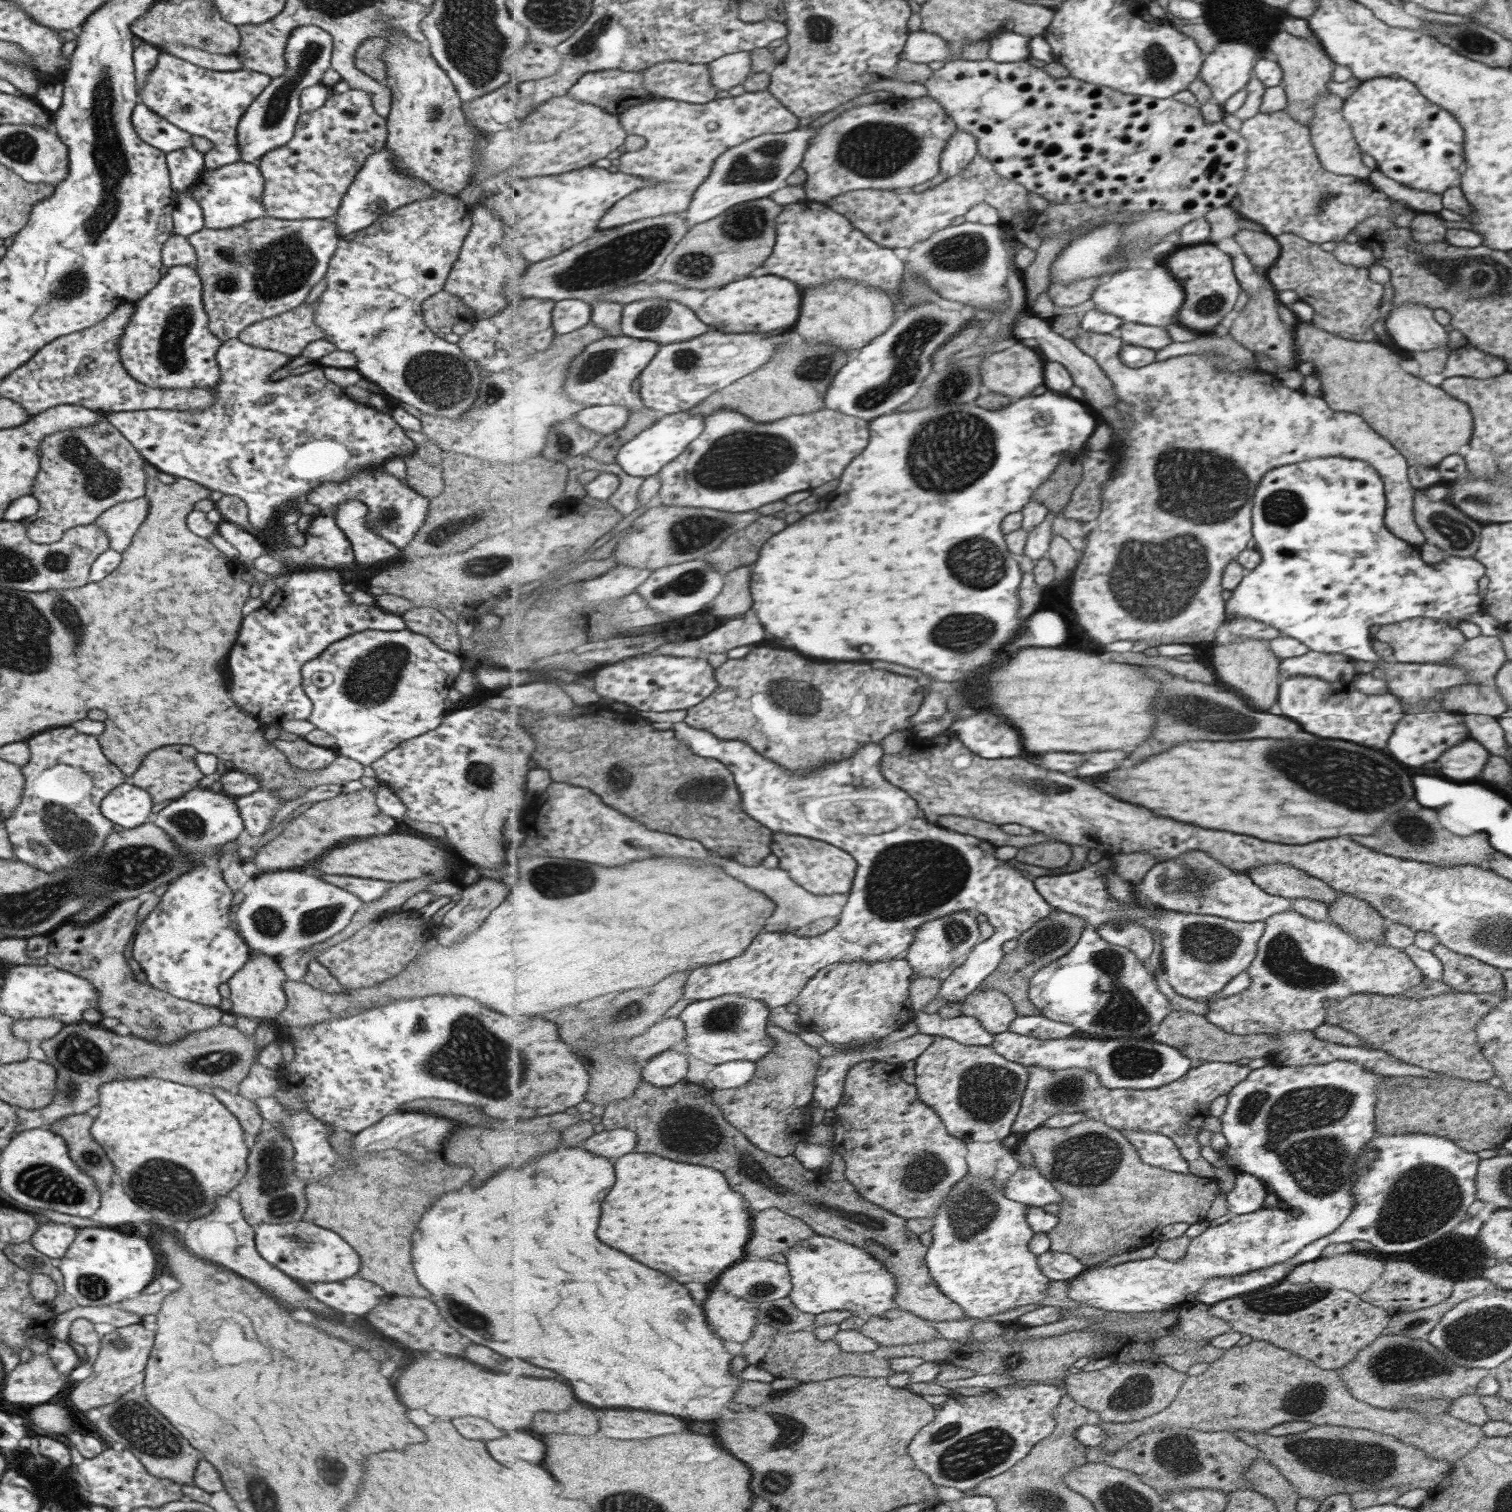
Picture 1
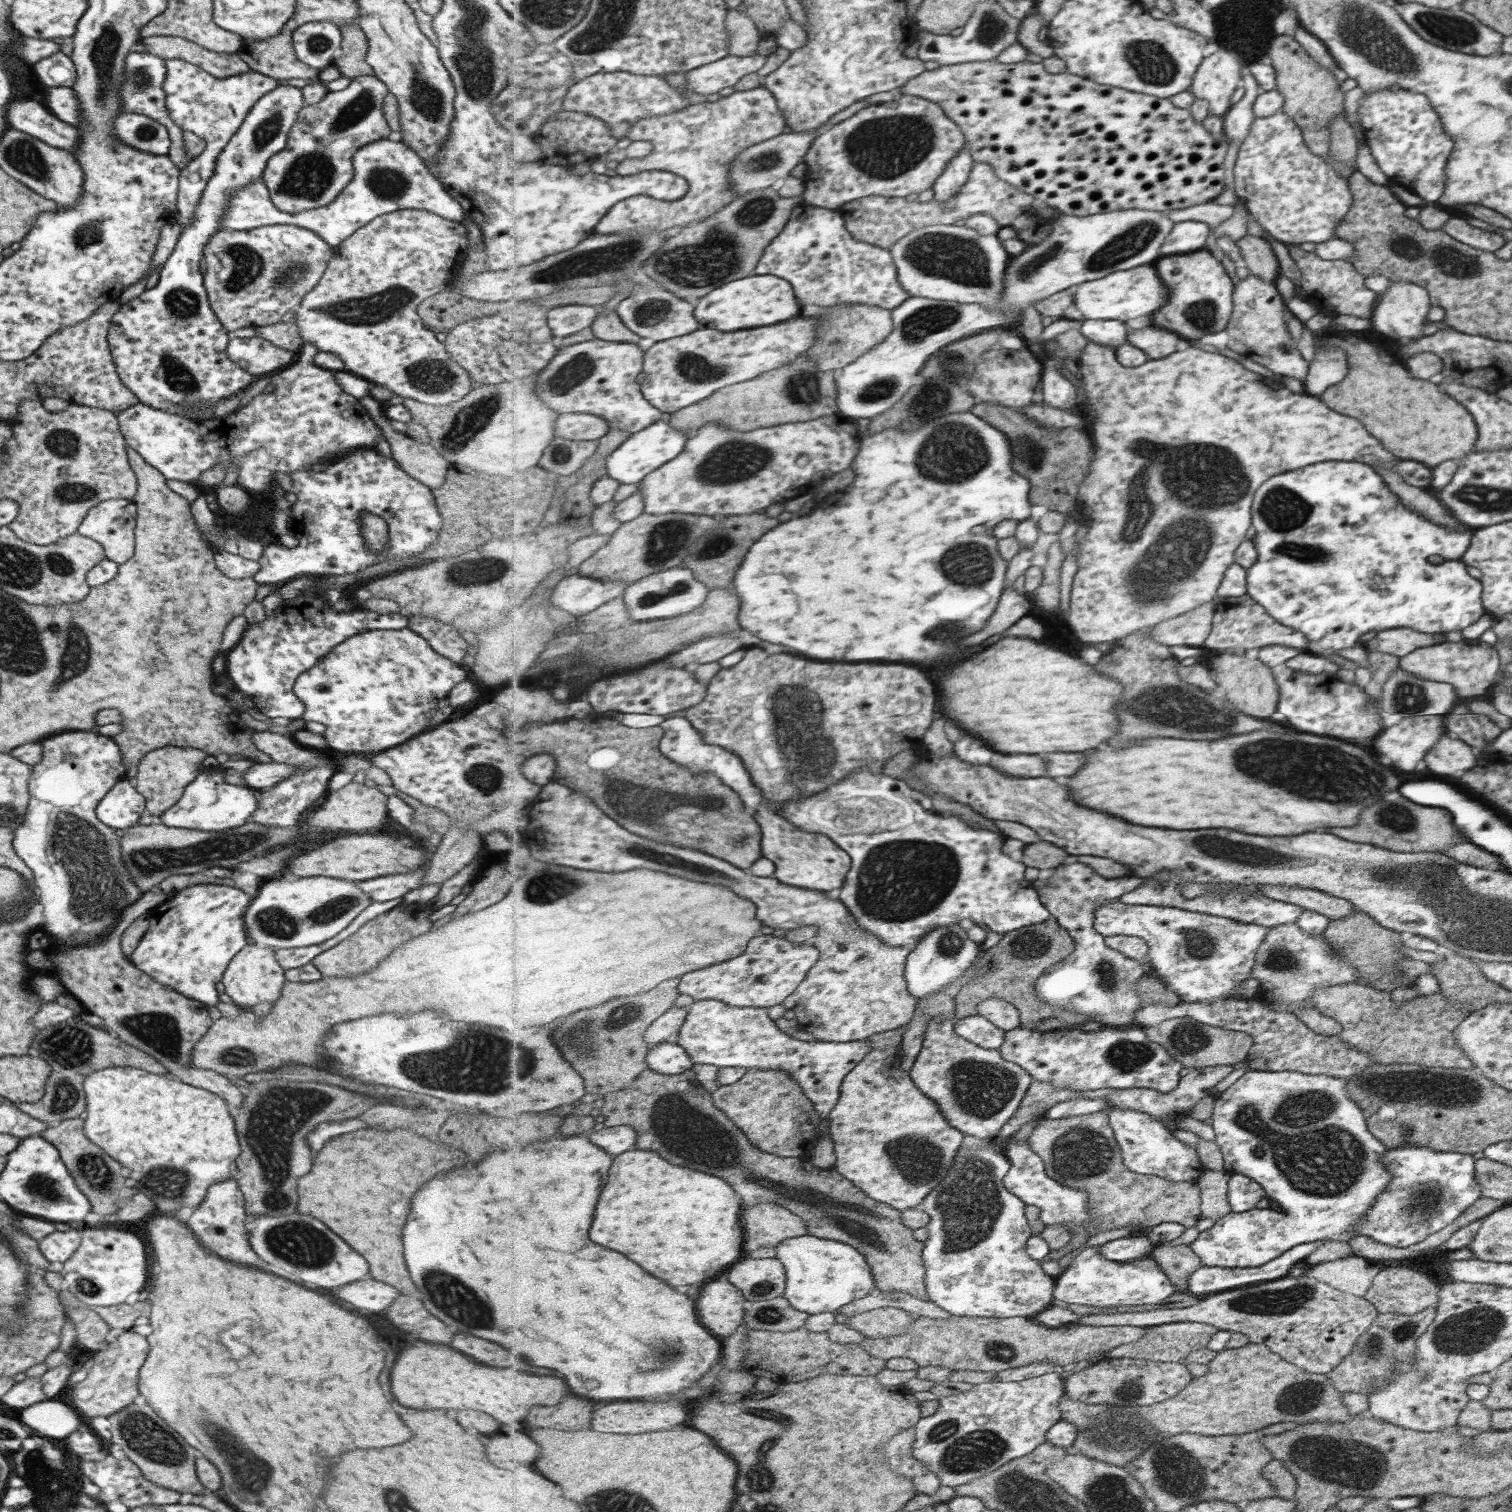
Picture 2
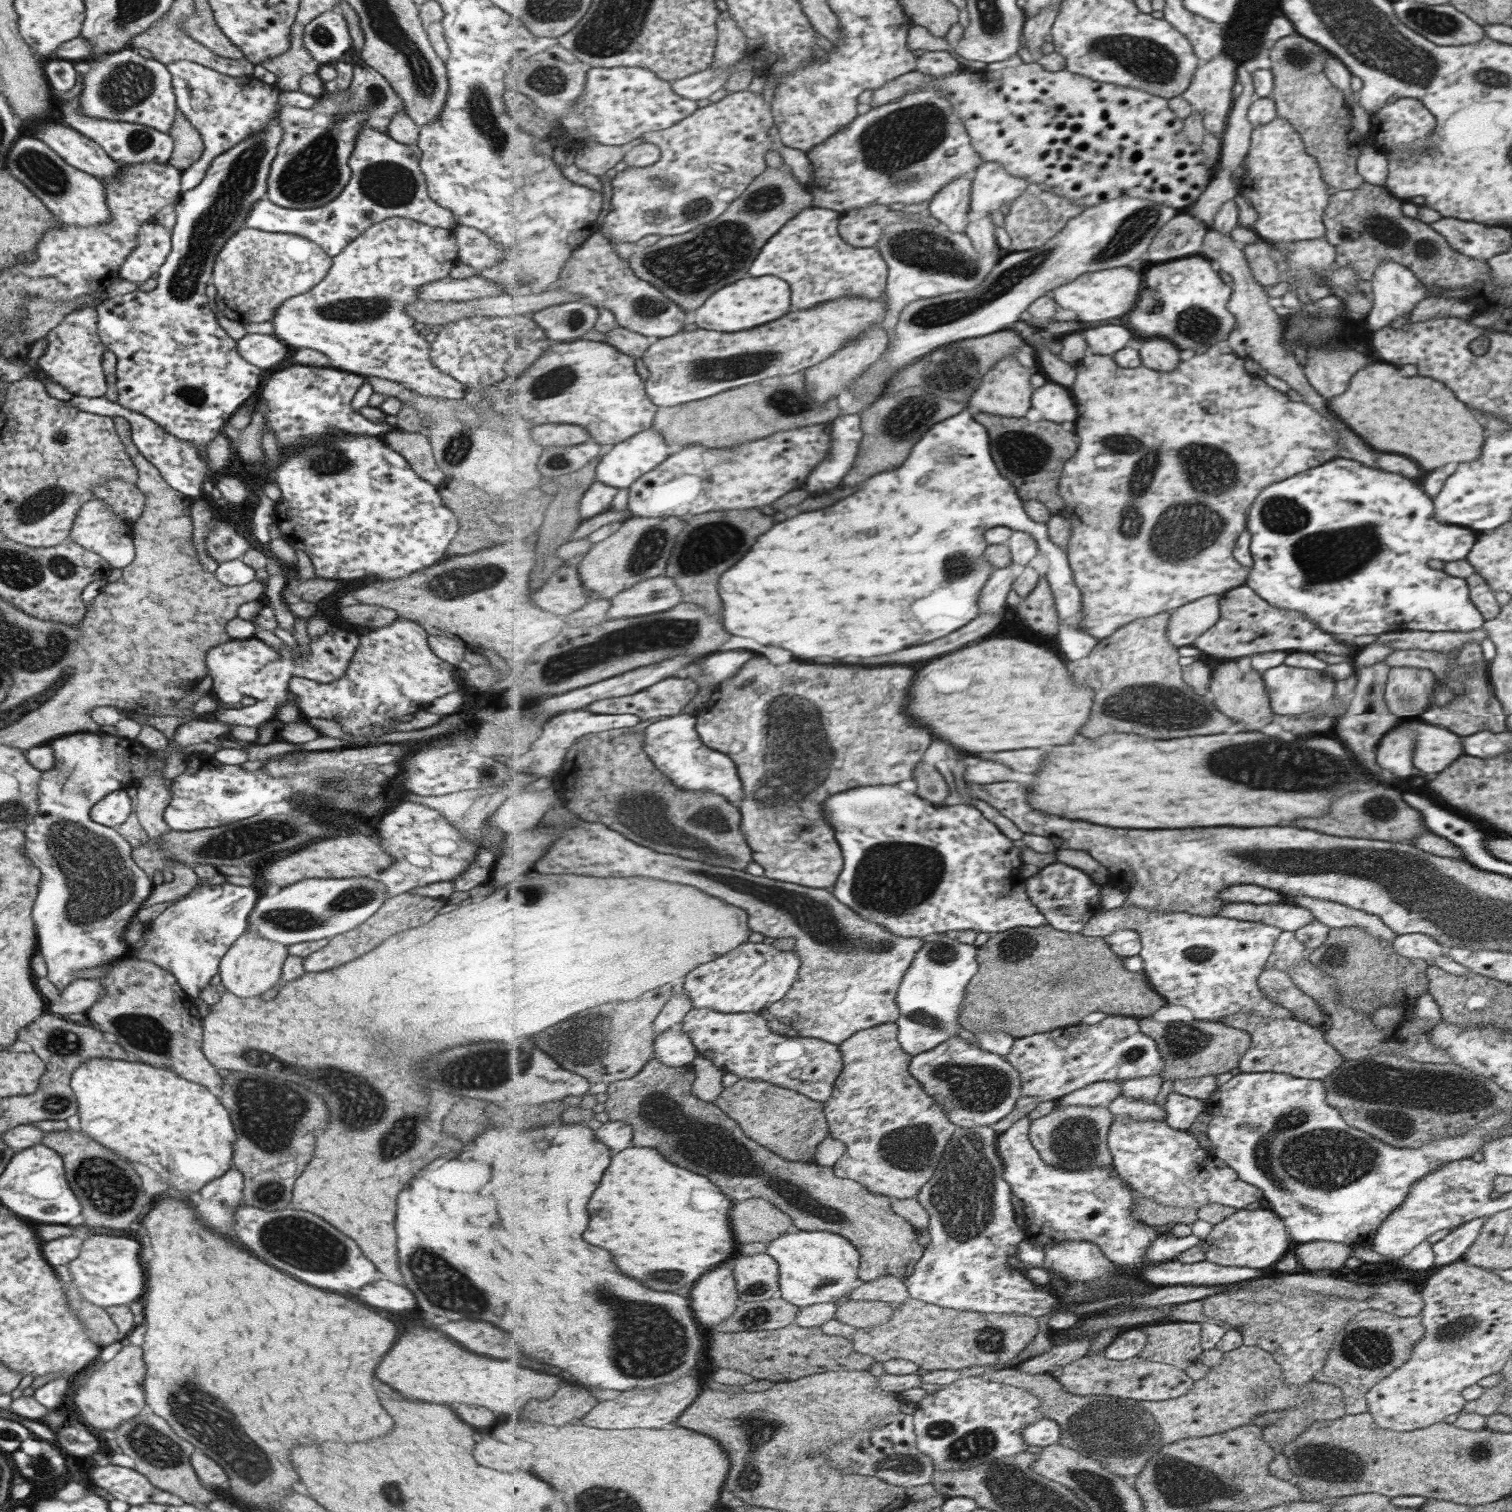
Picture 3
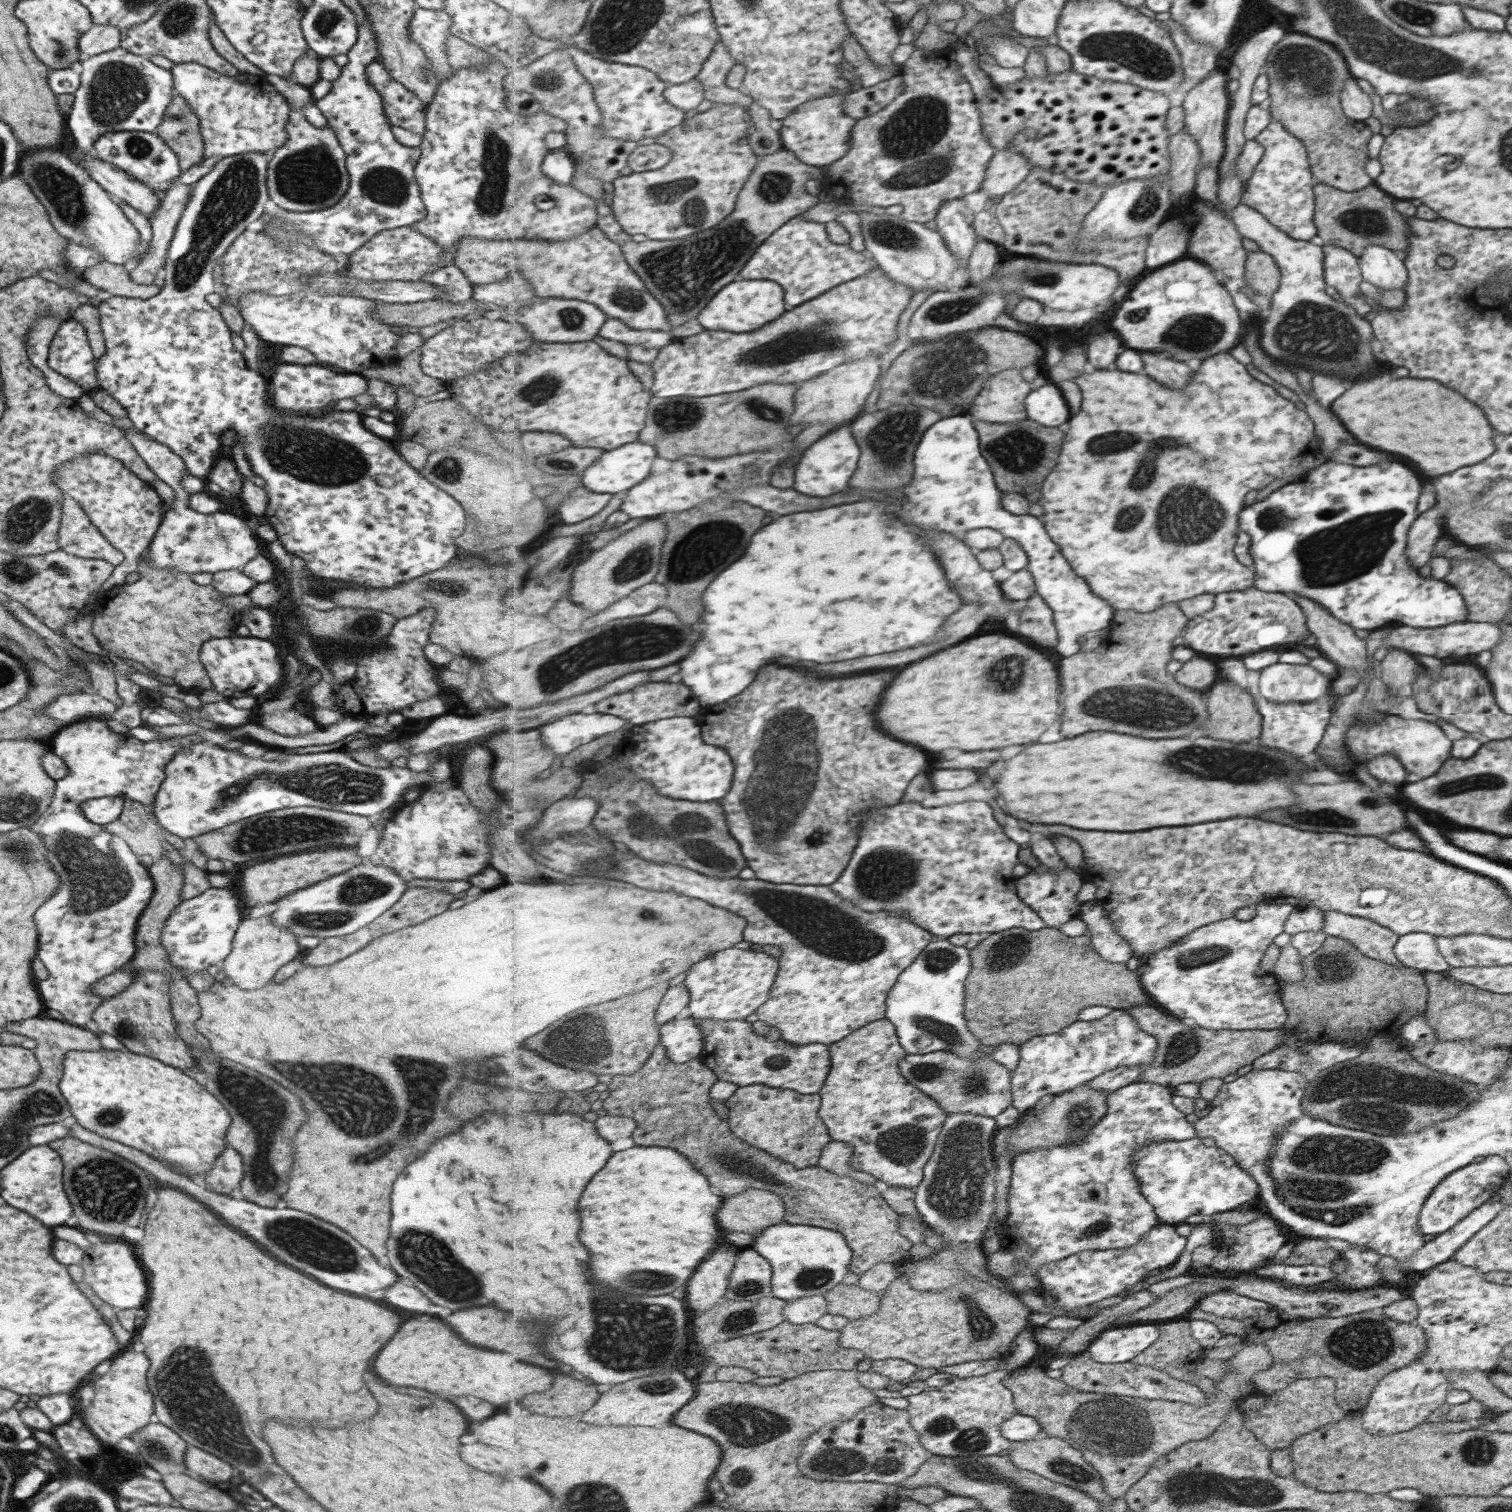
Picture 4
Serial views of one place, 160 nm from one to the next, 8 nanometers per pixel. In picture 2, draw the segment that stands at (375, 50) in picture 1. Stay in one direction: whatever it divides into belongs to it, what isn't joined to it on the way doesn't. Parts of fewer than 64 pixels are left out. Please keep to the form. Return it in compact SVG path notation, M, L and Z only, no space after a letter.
M346 24L341 27L340 36L340 48L335 54L333 66L342 76L350 79L373 75L373 69L364 59L368 44L358 24Z

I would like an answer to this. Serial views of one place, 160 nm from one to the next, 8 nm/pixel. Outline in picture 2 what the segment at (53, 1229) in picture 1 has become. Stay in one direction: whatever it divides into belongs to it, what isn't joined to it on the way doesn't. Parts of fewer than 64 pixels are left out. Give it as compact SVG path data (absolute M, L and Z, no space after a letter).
M56 1230L44 1236L39 1242L40 1253L55 1267L67 1260L79 1246L79 1232L75 1230Z

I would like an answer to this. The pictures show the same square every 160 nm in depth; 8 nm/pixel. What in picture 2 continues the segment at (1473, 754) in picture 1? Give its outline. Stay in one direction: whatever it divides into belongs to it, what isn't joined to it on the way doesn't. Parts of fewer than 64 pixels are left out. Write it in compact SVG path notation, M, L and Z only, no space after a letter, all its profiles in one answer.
M1443 738L1429 750L1429 758L1425 758L1427 768L1433 774L1445 774L1445 776L1461 776L1465 770L1475 766L1473 750L1463 744L1461 740Z

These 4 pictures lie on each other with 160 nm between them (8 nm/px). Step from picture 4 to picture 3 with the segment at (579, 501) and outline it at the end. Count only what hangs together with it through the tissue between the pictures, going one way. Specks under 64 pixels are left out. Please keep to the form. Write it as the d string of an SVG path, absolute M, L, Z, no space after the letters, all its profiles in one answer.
M599 480L593 482L579 503L579 516L585 520L609 511L617 492L619 492L617 487Z

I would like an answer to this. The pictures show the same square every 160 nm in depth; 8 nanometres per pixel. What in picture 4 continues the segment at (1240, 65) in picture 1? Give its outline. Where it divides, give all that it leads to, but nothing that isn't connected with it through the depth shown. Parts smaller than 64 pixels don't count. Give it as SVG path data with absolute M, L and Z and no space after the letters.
M1214 68L1203 80L1196 82L1188 90L1182 102L1183 129L1193 136L1197 146L1200 147L1200 162L1196 166L1196 172L1211 165L1217 168L1219 158L1223 154L1223 132L1225 132L1225 118L1227 118L1227 108L1229 108L1227 92L1221 92L1225 90L1225 84L1227 84L1225 74L1217 72L1217 68Z

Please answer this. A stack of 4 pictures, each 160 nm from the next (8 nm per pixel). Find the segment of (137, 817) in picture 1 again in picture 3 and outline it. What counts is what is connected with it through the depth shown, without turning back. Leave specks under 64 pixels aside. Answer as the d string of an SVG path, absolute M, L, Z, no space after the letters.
M126 789L113 790L98 800L89 811L89 818L103 827L117 826L127 820L132 812L132 802Z

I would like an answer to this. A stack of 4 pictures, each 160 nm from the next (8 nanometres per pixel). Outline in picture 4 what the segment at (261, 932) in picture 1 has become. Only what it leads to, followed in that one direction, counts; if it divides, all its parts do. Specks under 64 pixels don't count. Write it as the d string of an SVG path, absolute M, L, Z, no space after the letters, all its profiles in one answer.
M373 863L363 864L279 897L279 900L271 904L275 908L271 910L269 917L275 926L287 929L297 938L343 937L384 914L408 885L392 868Z

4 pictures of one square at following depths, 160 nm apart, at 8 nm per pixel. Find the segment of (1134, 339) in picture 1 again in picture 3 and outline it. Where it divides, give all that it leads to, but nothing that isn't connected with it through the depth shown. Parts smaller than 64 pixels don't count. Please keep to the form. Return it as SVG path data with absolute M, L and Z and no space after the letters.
M1163 337L1141 338L1140 355L1142 364L1171 372L1179 360L1179 350L1169 339Z

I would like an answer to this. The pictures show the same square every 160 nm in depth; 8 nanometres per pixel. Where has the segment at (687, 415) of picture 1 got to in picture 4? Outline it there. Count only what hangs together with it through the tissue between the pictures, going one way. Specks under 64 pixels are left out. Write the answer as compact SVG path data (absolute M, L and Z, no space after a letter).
M639 440L629 445L623 445L619 448L604 451L601 458L598 458L582 475L583 486L589 487L589 490L605 494L617 494L617 492L626 492L634 486L645 481L651 476L653 462L658 457L656 446Z

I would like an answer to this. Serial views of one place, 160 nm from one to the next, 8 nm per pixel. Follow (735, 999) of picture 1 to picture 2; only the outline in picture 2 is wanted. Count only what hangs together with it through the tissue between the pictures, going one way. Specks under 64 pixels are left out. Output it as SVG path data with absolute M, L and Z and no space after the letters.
M719 1000L693 1002L677 1042L692 1055L694 1064L787 1071L789 1076L798 1080L825 1119L840 1101L845 1077L872 1051L872 1046L865 1040L827 1042L796 1039L777 1028L768 1009L733 1006Z

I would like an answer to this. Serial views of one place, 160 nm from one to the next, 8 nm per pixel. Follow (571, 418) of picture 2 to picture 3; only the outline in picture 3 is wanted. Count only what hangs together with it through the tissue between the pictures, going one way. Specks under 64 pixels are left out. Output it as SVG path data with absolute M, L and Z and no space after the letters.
M545 423L534 427L533 438L537 444L541 444L545 448L570 447L588 442L591 439L591 433L584 426Z

